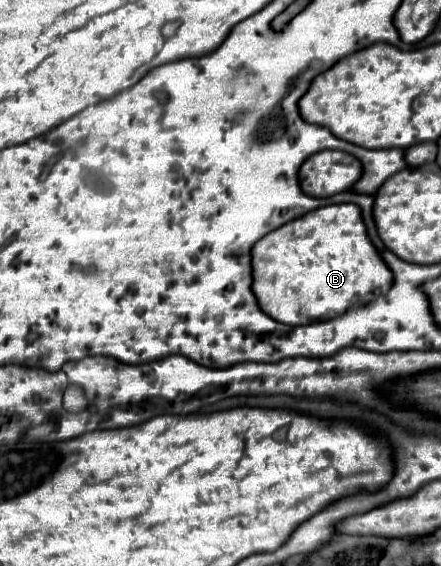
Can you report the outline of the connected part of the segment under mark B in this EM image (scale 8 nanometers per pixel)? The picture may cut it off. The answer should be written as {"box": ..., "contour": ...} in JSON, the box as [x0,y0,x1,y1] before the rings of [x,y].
{"box":[253,204,393,326],"contour":[[[333,204],[311,210],[309,214],[273,230],[253,246],[253,292],[261,310],[273,320],[289,326],[331,320],[347,308],[367,304],[377,294],[385,294],[393,286],[393,274],[377,248],[371,244],[361,210],[355,204]]]}

